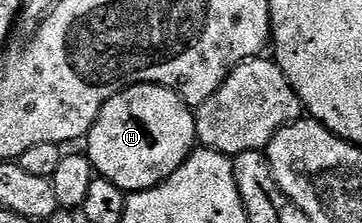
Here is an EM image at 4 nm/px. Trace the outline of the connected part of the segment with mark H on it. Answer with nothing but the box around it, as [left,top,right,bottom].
[86,84,197,193]

